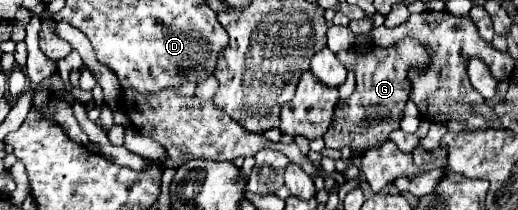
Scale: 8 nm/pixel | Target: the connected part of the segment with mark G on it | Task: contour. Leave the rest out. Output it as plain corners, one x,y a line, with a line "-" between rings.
406,37
392,48
370,48
366,54
358,54
356,50
342,50
336,54
342,64
356,74
356,90
354,94
336,106
334,126
324,134
326,148
342,150
348,146
354,154
364,154
366,150
384,144
390,138
392,130
400,128
400,120
404,114
404,106
408,102
408,92
412,88
408,70
410,68
426,69
430,66
430,56
426,67
419,61
419,43
417,39

